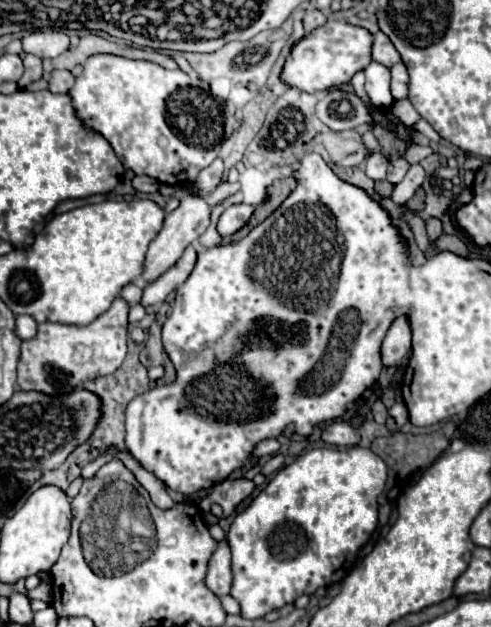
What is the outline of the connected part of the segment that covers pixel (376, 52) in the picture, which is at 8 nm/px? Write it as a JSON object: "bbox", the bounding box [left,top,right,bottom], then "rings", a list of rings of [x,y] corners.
{"bbox":[372,31,400,69],"rings":[[[382,31],[376,33],[374,45],[372,45],[372,59],[374,59],[376,63],[382,63],[382,65],[388,67],[388,69],[400,61],[398,51],[394,49],[392,41],[390,41]]]}

